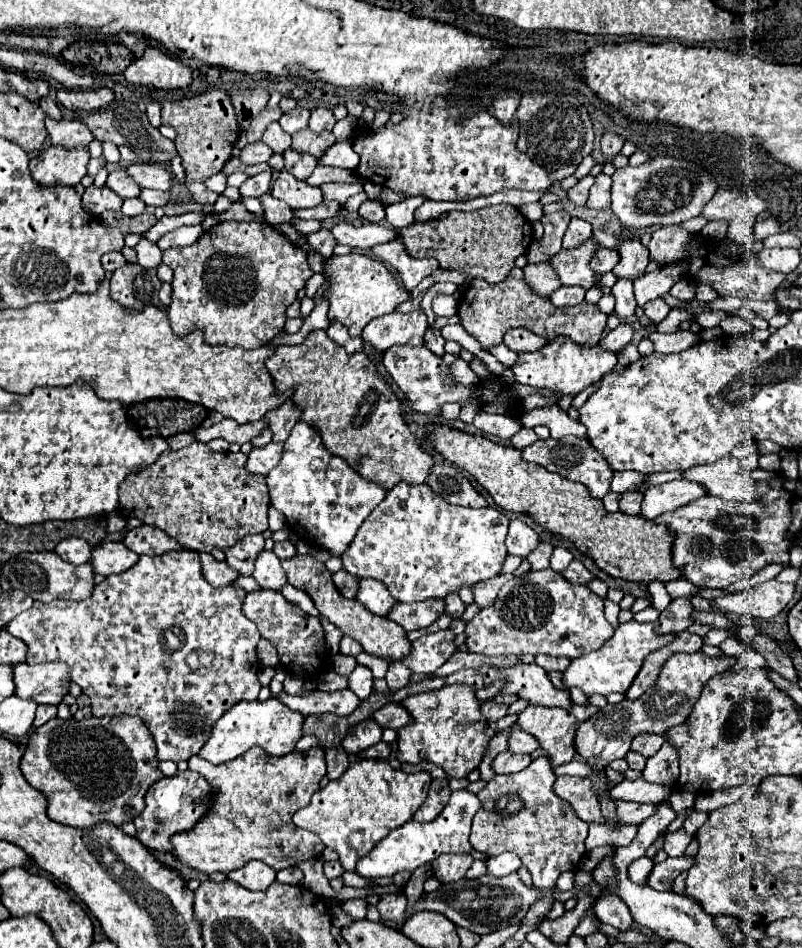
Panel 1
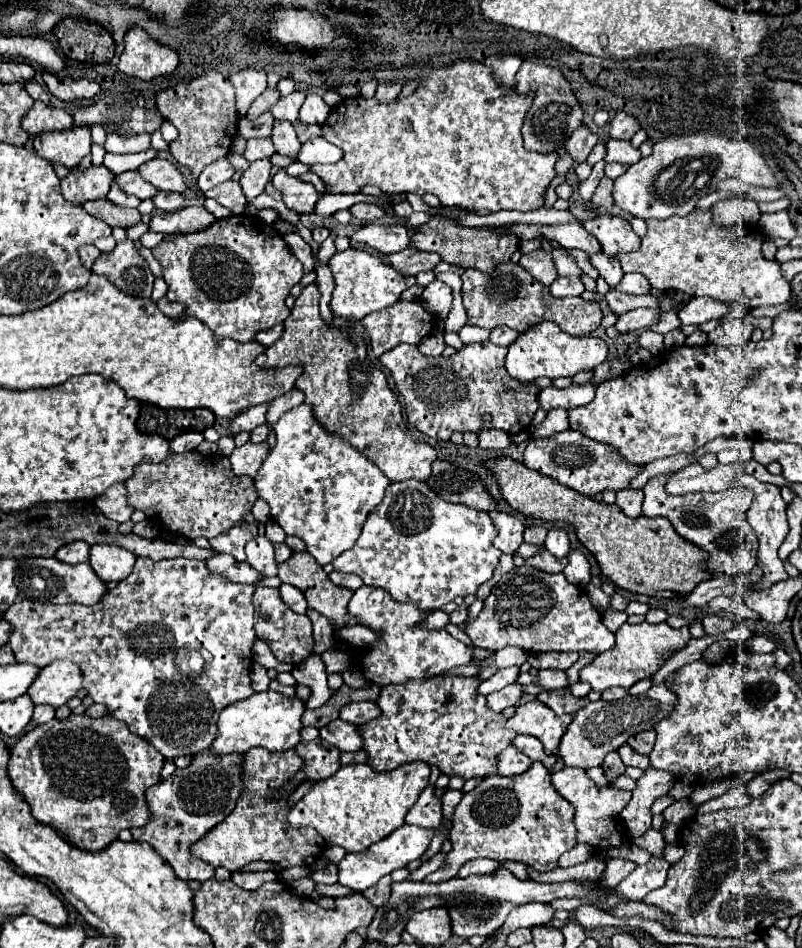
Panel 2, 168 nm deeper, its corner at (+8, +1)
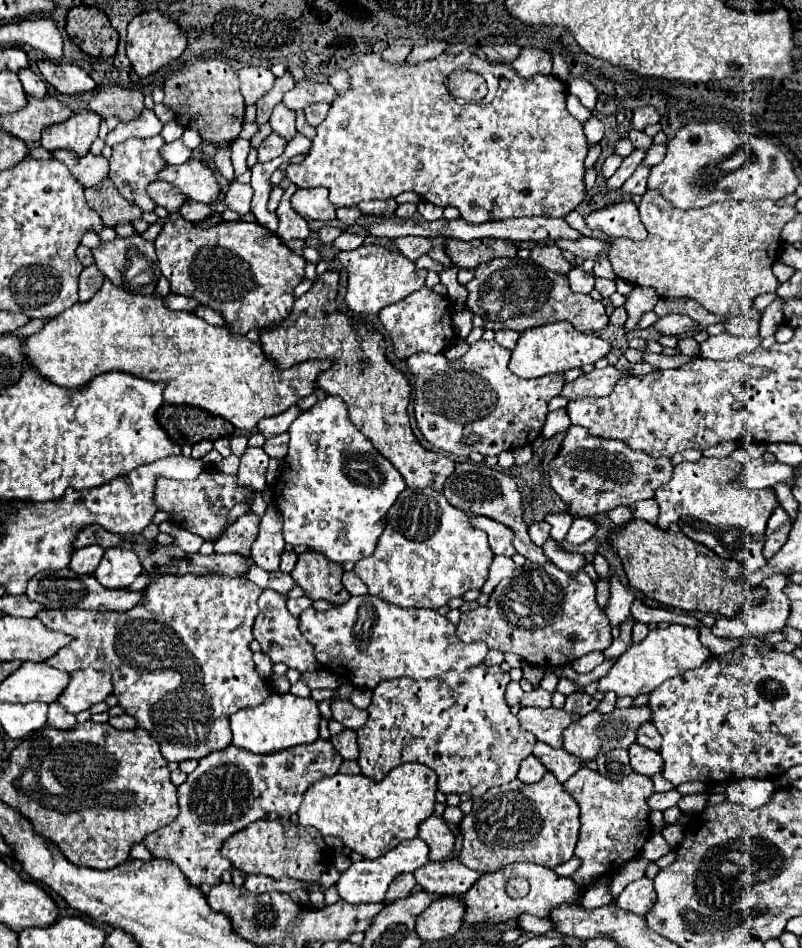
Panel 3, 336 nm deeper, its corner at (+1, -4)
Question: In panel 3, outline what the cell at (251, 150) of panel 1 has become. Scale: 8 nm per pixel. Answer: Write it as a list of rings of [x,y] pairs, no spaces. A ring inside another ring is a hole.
[[[274,133],[268,135],[262,141],[262,145],[258,147],[258,161],[266,163],[266,161],[272,161],[272,159],[280,157],[284,153],[284,147],[286,147],[286,143],[284,143],[284,139],[280,135],[274,135]]]

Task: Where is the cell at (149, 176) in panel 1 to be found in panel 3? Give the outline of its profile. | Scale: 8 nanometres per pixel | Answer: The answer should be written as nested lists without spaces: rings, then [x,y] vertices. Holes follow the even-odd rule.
[[[192,159],[182,165],[166,165],[158,173],[158,179],[180,187],[188,199],[198,203],[212,203],[220,193],[220,185],[212,167],[202,159]]]

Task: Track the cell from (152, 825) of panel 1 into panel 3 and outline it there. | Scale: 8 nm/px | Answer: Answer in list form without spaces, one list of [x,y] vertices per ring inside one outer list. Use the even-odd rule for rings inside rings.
[[[324,739],[272,755],[248,753],[234,745],[214,751],[200,759],[198,767],[178,787],[180,815],[170,825],[148,835],[144,845],[152,857],[176,863],[194,887],[222,883],[222,873],[230,867],[230,861],[220,855],[224,839],[258,819],[288,821],[298,811],[306,789],[324,777],[336,775],[340,765],[340,755]]]

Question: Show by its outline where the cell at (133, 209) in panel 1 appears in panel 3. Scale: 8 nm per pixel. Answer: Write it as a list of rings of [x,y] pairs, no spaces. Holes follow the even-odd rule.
[[[160,135],[150,137],[150,139],[128,139],[120,145],[114,147],[110,161],[110,179],[112,183],[116,183],[116,189],[120,191],[120,195],[124,195],[124,199],[128,199],[130,203],[136,203],[136,207],[140,207],[144,213],[154,211],[154,201],[148,197],[146,193],[146,185],[156,181],[156,173],[160,171],[160,167],[166,167],[166,161],[160,157],[160,147],[164,145],[164,139]]]

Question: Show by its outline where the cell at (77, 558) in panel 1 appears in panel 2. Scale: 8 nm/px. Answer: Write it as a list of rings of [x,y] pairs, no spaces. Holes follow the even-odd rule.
[[[71,542],[71,544],[65,544],[57,550],[55,558],[65,562],[65,564],[81,564],[81,562],[87,562],[89,560],[89,544],[87,542]]]

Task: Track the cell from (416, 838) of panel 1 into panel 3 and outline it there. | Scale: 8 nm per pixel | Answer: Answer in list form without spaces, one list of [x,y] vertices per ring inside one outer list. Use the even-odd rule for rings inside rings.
[[[416,837],[416,839],[400,843],[398,847],[394,847],[392,851],[388,851],[386,855],[382,855],[382,857],[378,857],[374,861],[362,859],[362,861],[352,863],[340,875],[336,887],[338,887],[340,897],[344,901],[348,901],[348,903],[378,903],[378,901],[384,901],[388,885],[390,885],[390,881],[396,875],[400,875],[400,873],[414,873],[418,867],[422,867],[428,861],[430,861],[428,859],[428,845],[420,837]]]

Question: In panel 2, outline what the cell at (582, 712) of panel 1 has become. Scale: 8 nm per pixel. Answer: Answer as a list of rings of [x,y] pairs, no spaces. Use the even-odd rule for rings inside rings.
[[[561,688],[561,690],[551,690],[551,692],[541,692],[537,696],[543,704],[547,704],[555,714],[575,714],[577,710],[581,710],[583,706],[589,704],[589,698],[575,698],[569,688]]]

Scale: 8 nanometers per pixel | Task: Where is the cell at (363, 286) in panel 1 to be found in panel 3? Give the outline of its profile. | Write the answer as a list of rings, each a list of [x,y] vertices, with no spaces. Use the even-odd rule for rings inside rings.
[[[362,245],[354,251],[342,251],[340,255],[342,267],[348,271],[348,293],[346,305],[350,311],[358,315],[376,315],[380,309],[402,301],[410,293],[424,287],[426,271],[418,271],[410,259],[404,259],[402,253],[390,251],[382,245]]]

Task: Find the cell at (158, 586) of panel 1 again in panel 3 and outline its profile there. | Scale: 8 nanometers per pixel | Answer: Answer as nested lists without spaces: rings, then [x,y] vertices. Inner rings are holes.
[[[188,573],[188,575],[152,575],[150,585],[142,589],[144,599],[126,613],[98,613],[98,611],[84,611],[84,609],[60,609],[60,611],[42,609],[36,615],[36,619],[40,619],[52,631],[62,631],[66,635],[72,635],[72,641],[68,645],[64,645],[54,657],[48,657],[44,663],[48,663],[48,665],[52,665],[60,671],[68,671],[68,673],[76,671],[76,669],[88,669],[88,667],[98,669],[98,671],[108,671],[112,675],[112,695],[118,699],[118,705],[130,717],[136,719],[136,725],[140,729],[148,731],[156,739],[156,743],[160,745],[162,755],[168,761],[180,763],[180,761],[186,761],[186,759],[202,759],[208,753],[220,751],[220,749],[230,745],[232,731],[230,731],[228,717],[232,713],[236,713],[244,707],[250,707],[250,705],[258,705],[260,701],[264,701],[272,693],[268,681],[258,677],[258,673],[254,669],[254,661],[252,661],[254,651],[250,649],[250,643],[254,641],[252,627],[254,627],[256,615],[260,613],[258,605],[256,605],[256,599],[258,599],[260,593],[262,591],[258,591],[258,587],[254,583],[250,583],[246,577],[228,577],[228,575],[216,575],[216,573],[210,573],[210,575],[194,575],[194,573]]]

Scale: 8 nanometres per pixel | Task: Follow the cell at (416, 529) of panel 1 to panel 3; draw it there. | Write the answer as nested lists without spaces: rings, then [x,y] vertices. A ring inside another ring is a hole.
[[[430,487],[406,489],[386,515],[386,529],[372,555],[354,565],[354,573],[368,585],[368,593],[398,607],[440,609],[466,591],[482,589],[490,575],[492,549],[484,531],[472,527],[470,515],[452,507]]]

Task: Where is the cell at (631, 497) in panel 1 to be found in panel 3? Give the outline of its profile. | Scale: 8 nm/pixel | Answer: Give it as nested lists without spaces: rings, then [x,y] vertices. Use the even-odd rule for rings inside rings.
[[[644,499],[644,501],[636,501],[634,505],[630,505],[632,509],[632,517],[634,519],[644,519],[648,523],[656,523],[658,519],[658,503],[654,499]]]

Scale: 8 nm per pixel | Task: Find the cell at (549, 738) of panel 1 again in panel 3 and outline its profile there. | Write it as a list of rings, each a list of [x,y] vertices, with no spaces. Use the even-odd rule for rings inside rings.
[[[524,707],[518,713],[520,719],[520,727],[524,731],[534,733],[534,737],[538,741],[544,741],[556,749],[562,747],[562,731],[576,721],[574,713],[566,713],[564,709],[556,709],[556,707],[548,707],[548,709],[540,709],[540,707]]]

